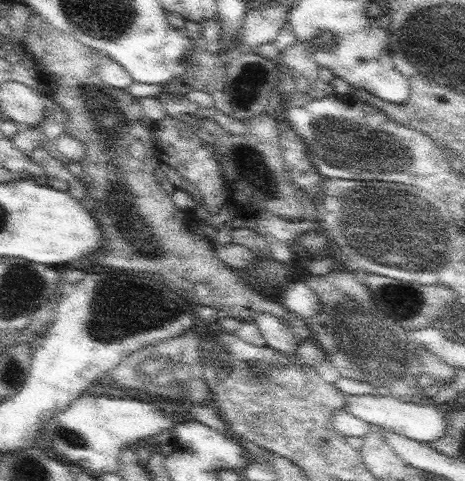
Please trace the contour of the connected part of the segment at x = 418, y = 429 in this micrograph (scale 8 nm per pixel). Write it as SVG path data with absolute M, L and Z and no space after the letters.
M345 394L345 405L343 408L351 415L360 418L367 424L377 425L383 429L391 430L402 436L411 438L416 442L432 443L443 439L449 424L445 419L446 411L441 411L434 405L421 405L412 400L397 398L395 396L379 395L349 395Z

